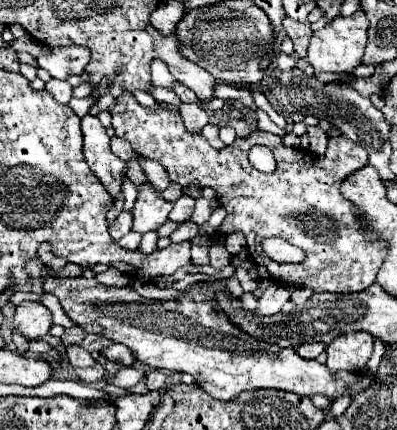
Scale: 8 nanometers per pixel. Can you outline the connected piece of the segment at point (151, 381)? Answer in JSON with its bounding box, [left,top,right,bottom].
[147,369,167,391]

